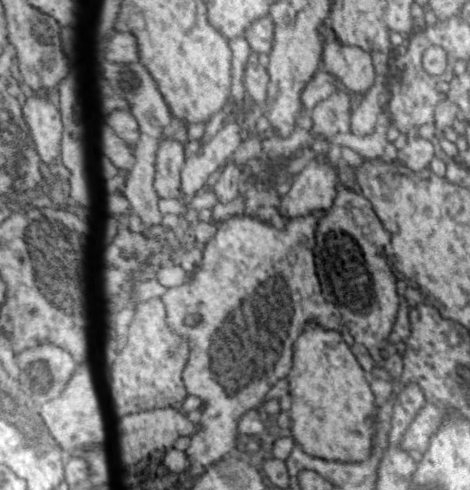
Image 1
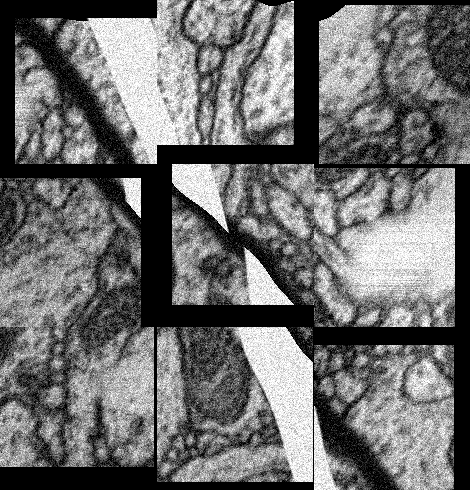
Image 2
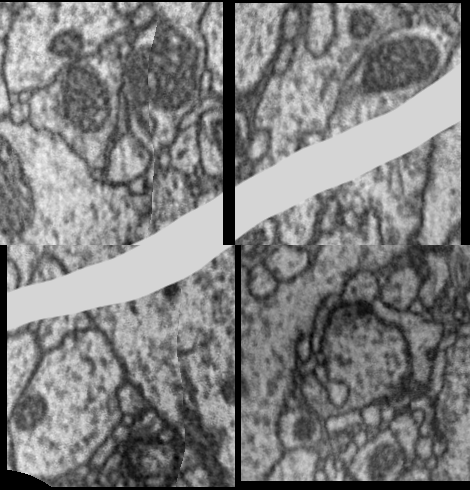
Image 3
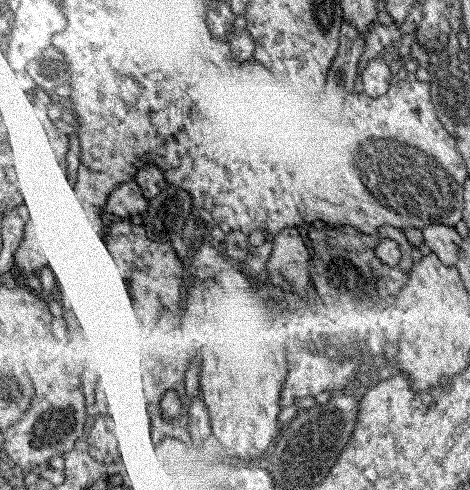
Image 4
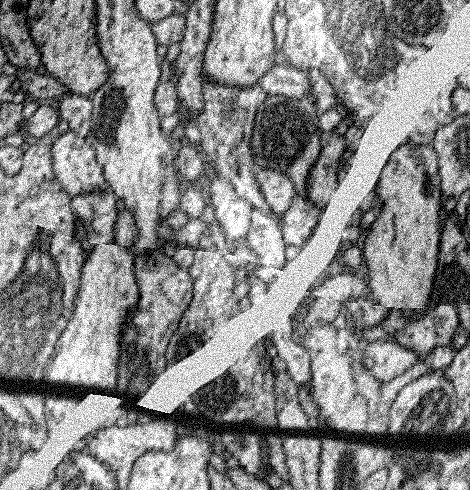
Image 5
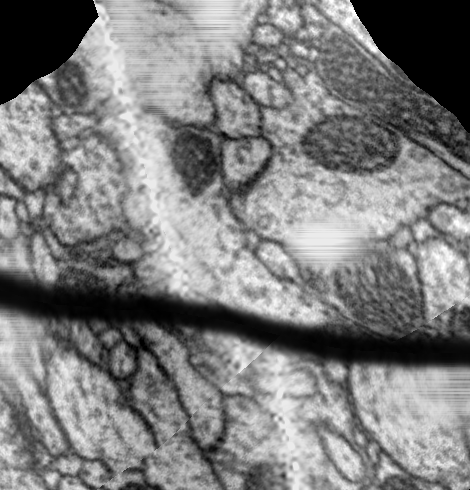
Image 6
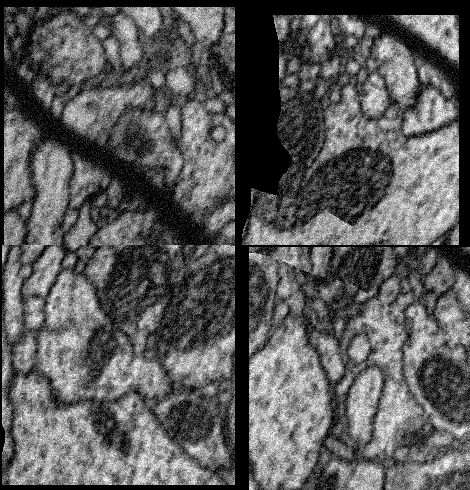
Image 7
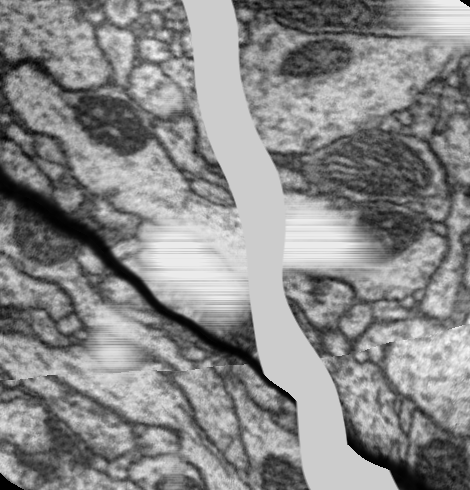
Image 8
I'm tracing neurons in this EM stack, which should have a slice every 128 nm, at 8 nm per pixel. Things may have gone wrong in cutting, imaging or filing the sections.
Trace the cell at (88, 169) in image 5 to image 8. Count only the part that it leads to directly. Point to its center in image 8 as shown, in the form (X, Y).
(156, 93)

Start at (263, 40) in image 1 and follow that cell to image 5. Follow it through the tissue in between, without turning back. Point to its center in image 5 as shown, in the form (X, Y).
(169, 31)

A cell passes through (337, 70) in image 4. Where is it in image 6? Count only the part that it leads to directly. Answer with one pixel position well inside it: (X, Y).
(243, 161)

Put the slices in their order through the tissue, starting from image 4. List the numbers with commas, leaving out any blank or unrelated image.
4, 3, 7, 6, 8, 5, 2, 1

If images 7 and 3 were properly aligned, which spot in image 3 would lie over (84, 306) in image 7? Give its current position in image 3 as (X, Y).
(45, 59)

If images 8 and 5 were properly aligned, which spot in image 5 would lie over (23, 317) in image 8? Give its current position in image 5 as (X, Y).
(378, 196)

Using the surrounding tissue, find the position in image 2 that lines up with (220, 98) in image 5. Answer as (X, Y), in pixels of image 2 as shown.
(257, 121)

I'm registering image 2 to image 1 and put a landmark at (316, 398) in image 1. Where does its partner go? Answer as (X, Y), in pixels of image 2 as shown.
(145, 414)

